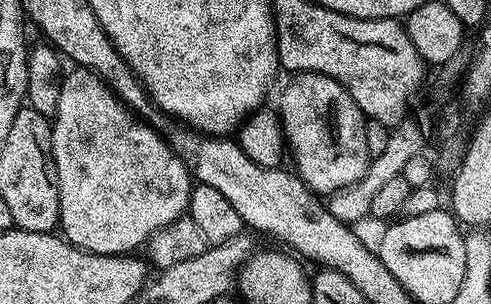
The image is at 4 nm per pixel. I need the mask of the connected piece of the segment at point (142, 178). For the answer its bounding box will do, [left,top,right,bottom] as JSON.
[50,67,194,256]

